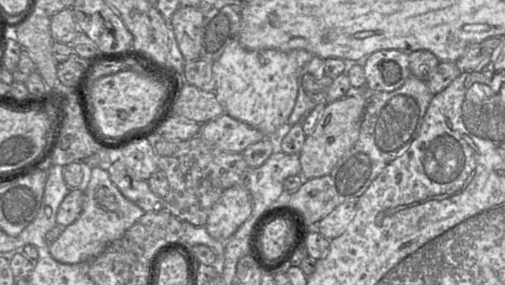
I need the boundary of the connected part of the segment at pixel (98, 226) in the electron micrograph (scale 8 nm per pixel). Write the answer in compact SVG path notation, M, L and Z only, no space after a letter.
M92 168L84 193L85 199L80 216L73 223L65 226L61 235L49 245L51 256L63 264L86 265L109 244L120 239L145 213L119 191L111 181L106 168Z

